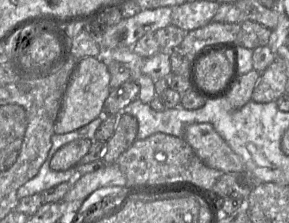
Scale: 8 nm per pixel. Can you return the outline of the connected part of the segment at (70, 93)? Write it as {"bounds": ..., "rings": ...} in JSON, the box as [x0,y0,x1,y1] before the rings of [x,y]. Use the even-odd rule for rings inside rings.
{"bounds":[54,57,110,134],"rings":[[[85,57],[78,60],[64,94],[54,127],[55,133],[65,134],[75,131],[100,116],[110,93],[109,83],[110,74],[105,57]]]}

